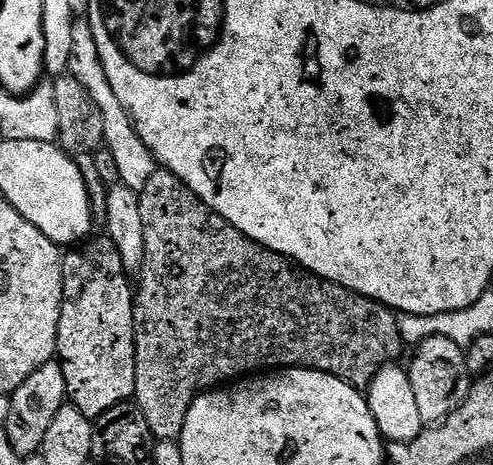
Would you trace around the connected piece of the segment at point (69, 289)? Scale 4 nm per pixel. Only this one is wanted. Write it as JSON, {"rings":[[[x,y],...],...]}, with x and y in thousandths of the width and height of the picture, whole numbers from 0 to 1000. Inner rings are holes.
{"rings":[[[203,503],[130,542],[128,647],[116,710],[114,770],[128,794],[132,847],[138,865],[183,905],[233,871],[264,865],[274,845],[274,626],[233,518],[225,518],[219,503]]]}

